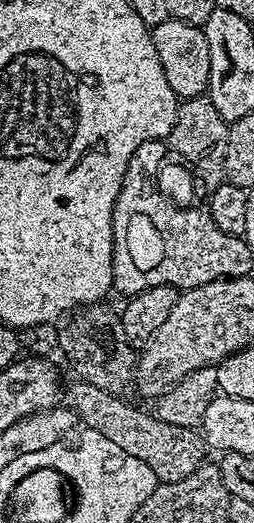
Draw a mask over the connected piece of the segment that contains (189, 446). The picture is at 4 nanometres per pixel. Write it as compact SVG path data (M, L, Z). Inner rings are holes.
M74 379L71 382L64 389L64 405L75 413L77 420L87 429L100 431L100 435L106 436L111 443L116 443L116 447L122 448L128 455L148 463L159 482L184 479L184 475L192 475L192 471L196 471L204 463L204 442L195 430L164 423L153 412L145 413L122 401L126 399L119 394L92 387L92 383L87 381Z

